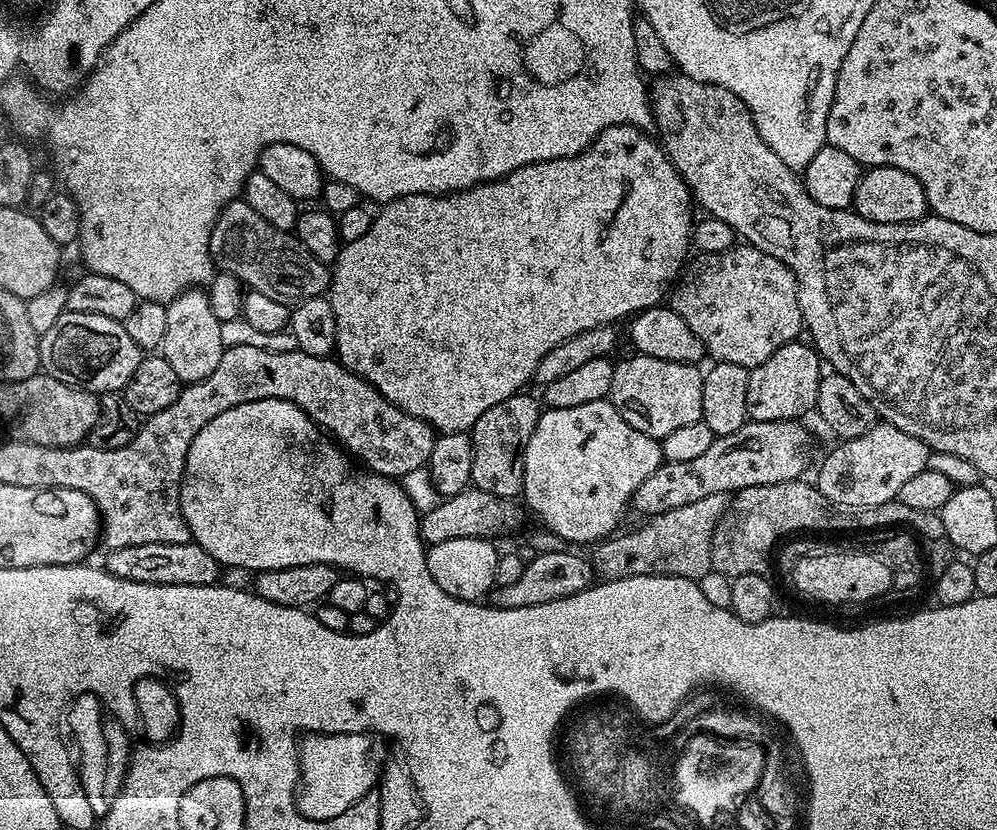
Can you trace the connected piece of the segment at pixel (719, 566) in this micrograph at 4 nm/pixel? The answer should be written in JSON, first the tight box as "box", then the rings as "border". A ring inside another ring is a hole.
{"box":[712,478,944,578],"border":[[[801,478],[799,480],[783,480],[777,484],[767,484],[766,486],[750,486],[749,488],[744,488],[742,491],[735,493],[731,497],[730,503],[728,505],[728,511],[725,512],[724,517],[720,519],[720,524],[717,525],[712,535],[712,571],[721,572],[722,574],[728,576],[729,578],[735,578],[741,576],[742,574],[758,574],[759,576],[765,575],[769,570],[768,563],[772,560],[772,547],[779,542],[783,536],[788,536],[791,532],[848,532],[851,528],[888,528],[884,530],[892,530],[899,526],[904,530],[911,530],[917,537],[923,538],[925,541],[928,540],[938,540],[938,542],[944,540],[944,527],[942,526],[942,518],[939,512],[931,512],[930,510],[913,510],[911,506],[906,506],[906,502],[902,502],[898,498],[886,502],[882,506],[874,506],[873,508],[861,508],[859,510],[845,510],[835,504],[830,503],[822,493],[816,489],[815,483],[809,482],[807,484],[807,479]]]}

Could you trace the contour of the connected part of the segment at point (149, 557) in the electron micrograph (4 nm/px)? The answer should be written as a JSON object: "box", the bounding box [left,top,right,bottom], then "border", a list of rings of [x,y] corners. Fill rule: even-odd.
{"box":[107,544,222,586],"border":[[[143,544],[126,548],[113,548],[107,553],[107,571],[130,582],[146,582],[162,586],[215,585],[222,576],[222,565],[200,544]]]}

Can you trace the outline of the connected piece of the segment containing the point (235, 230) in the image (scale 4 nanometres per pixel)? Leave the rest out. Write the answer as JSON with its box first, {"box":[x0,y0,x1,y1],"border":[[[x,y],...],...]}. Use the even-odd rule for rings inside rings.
{"box":[211,199,330,306],"border":[[[233,199],[220,212],[211,234],[213,263],[236,277],[253,292],[289,306],[301,304],[330,288],[329,265],[318,262],[292,232],[283,232],[255,213],[243,199]]]}

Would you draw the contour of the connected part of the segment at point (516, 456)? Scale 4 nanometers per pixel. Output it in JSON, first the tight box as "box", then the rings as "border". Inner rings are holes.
{"box":[470,394,542,498],"border":[[[517,394],[506,398],[506,402],[498,402],[498,406],[490,406],[490,410],[474,422],[470,430],[474,450],[471,487],[505,498],[516,498],[523,493],[526,442],[530,442],[530,434],[534,434],[534,426],[538,426],[542,411],[537,397],[536,401],[534,397],[524,395],[528,394]]]}

